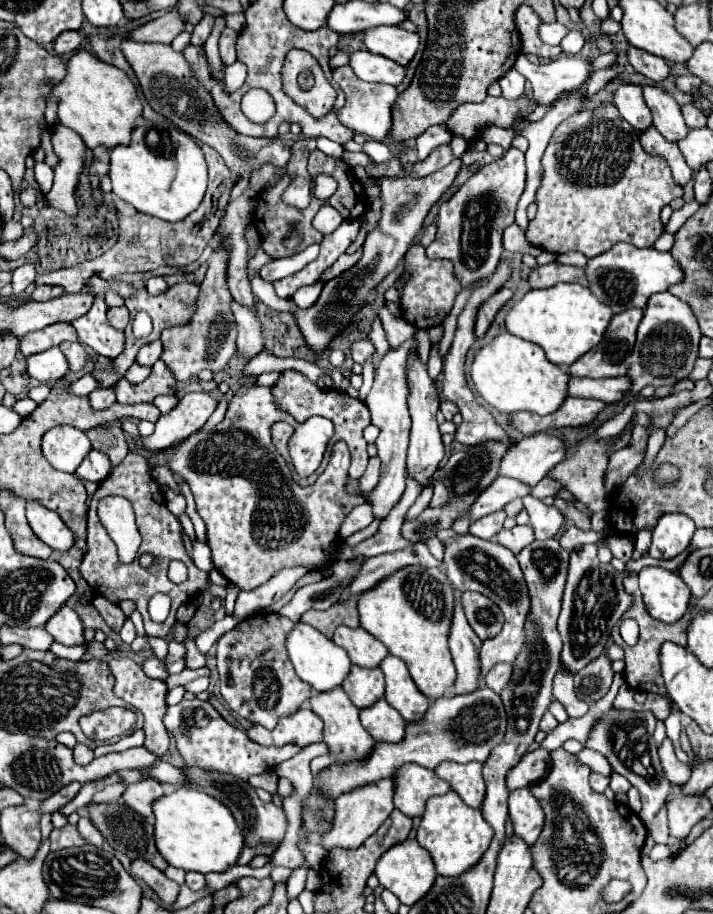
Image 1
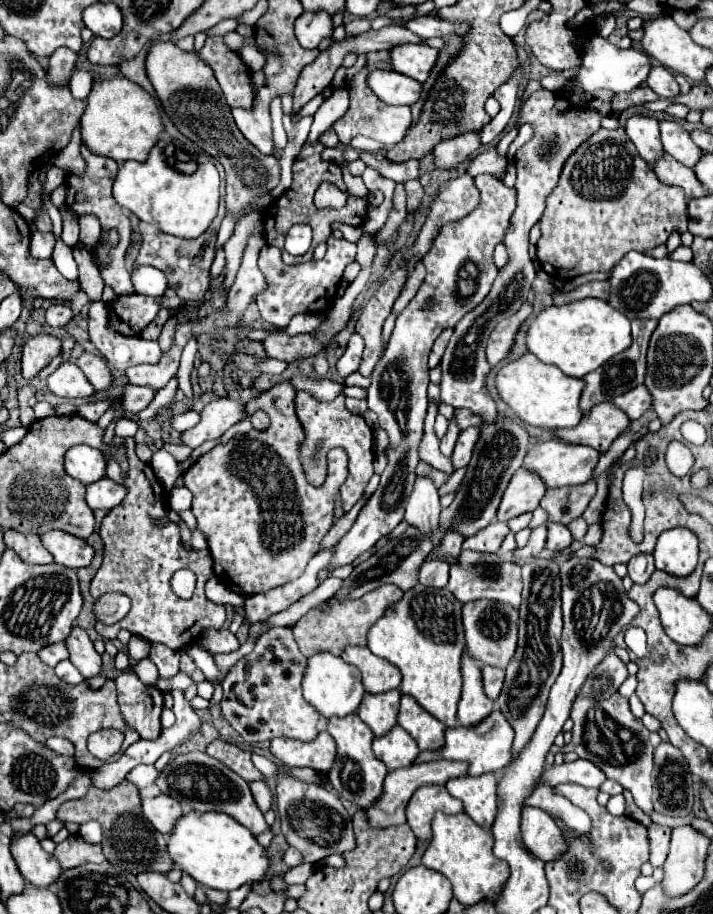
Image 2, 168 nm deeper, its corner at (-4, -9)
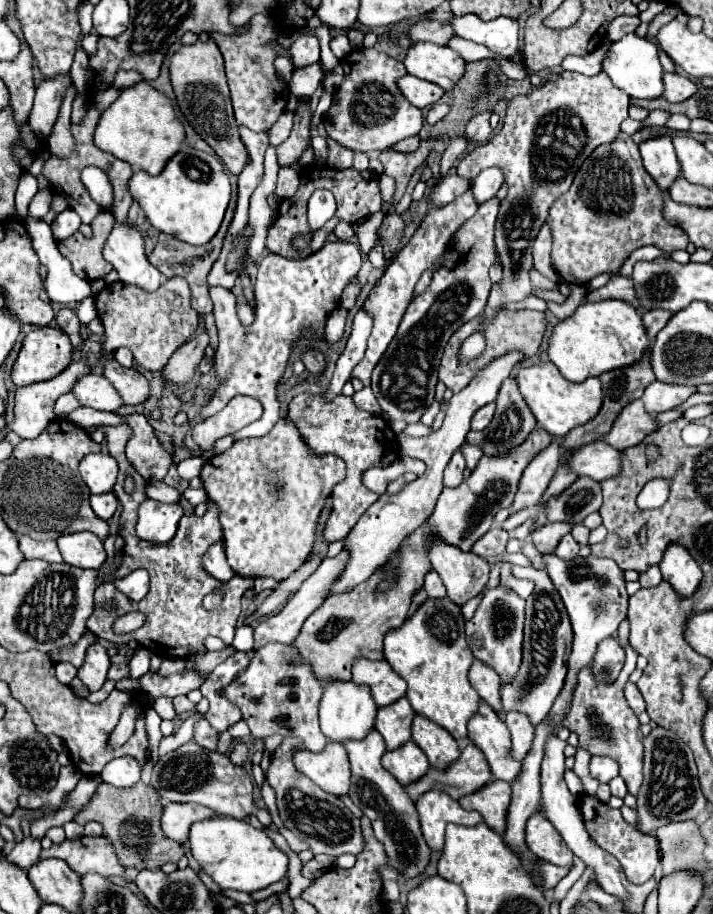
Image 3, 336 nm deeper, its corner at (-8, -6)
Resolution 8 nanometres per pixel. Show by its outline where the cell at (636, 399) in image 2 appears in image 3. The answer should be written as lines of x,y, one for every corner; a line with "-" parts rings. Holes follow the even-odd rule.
654,380
642,394
642,402
646,412
656,414
656,412
666,412
682,404
690,394
694,394
696,388
686,388
686,386
672,386

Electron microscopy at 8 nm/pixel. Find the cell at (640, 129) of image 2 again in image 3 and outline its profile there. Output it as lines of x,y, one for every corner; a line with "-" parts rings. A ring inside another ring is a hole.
654,136
640,142
640,154
648,174
664,192
668,192
668,186
680,176
680,164
676,160
670,136

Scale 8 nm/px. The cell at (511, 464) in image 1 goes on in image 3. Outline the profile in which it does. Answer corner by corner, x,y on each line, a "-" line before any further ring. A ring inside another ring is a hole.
590,442
568,454
566,466
576,476
588,476
596,482
616,476
620,470
620,452
606,442

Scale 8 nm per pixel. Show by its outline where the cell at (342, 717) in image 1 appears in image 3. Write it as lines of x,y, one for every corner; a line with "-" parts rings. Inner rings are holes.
378,730
370,732
370,736
366,736
366,740
346,740
344,748
348,752
350,770
352,770
350,792
348,792
350,800
370,818
376,838
384,844
384,848
388,852
390,866
396,868
400,872
400,876
404,876
404,878
418,876
420,872
424,872
424,868
430,860
430,848
422,838
414,802
404,792
404,786
390,772
386,772
384,766
380,764
382,752
386,750
386,744
384,744
380,732

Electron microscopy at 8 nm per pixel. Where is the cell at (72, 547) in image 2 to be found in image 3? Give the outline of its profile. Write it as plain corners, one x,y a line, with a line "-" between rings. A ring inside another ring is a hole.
76,532
68,534
56,540
58,550
62,552
62,558
66,564
72,564
76,568
100,568
106,560
106,552
102,546
102,540
94,536
92,532

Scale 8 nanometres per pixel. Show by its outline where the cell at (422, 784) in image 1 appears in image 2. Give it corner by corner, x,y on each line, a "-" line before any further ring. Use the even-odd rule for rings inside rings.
426,785
420,787
406,809
406,817
408,817
408,825
412,827
414,835
418,839
430,841
432,837
432,827
430,821
434,817
436,811
442,811
446,815
458,815
464,811
462,803
458,799
454,799
444,785

